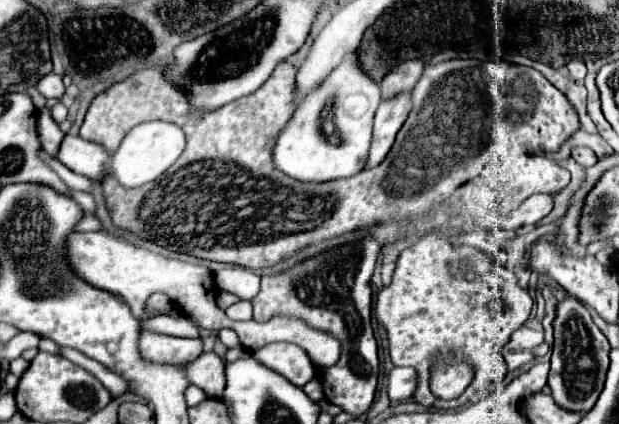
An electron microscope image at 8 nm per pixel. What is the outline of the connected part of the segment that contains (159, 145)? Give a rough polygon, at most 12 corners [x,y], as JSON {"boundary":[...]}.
{"boundary":[[167,121],[133,127],[113,155],[67,135],[59,161],[123,187],[161,177],[185,149]]}

